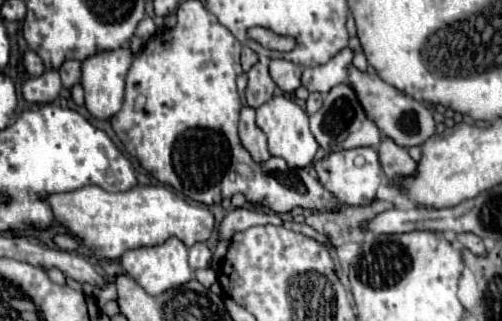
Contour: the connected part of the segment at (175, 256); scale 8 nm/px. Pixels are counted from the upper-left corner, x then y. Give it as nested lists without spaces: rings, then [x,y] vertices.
[[[170,238],[160,246],[152,246],[152,248],[136,248],[136,250],[128,250],[122,258],[120,264],[124,268],[124,272],[134,278],[148,294],[156,296],[162,294],[164,290],[182,286],[184,282],[190,282],[194,278],[194,272],[188,264],[188,248],[184,246],[184,242],[180,242],[178,238]]]

